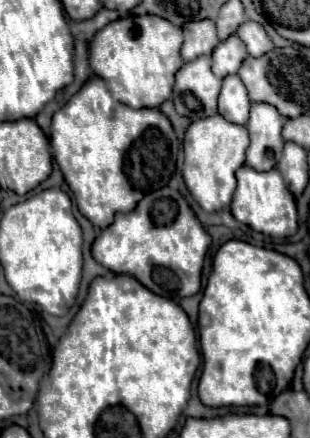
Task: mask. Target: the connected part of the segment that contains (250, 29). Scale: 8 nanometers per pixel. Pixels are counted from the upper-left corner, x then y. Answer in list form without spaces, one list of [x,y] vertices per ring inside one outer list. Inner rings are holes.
[[[246,21],[238,29],[238,37],[242,37],[242,41],[246,43],[250,57],[262,57],[264,53],[268,53],[274,47],[270,37],[266,35],[264,27],[260,23],[254,23],[254,21]]]

